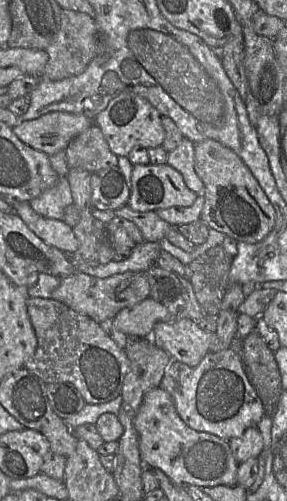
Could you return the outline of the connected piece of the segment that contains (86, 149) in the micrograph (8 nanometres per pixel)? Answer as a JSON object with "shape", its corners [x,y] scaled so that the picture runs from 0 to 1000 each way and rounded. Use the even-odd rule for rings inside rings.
{"shape":[[[321,246],[226,295],[237,339],[275,335],[314,345],[411,333],[411,311],[397,307],[341,250]]]}

